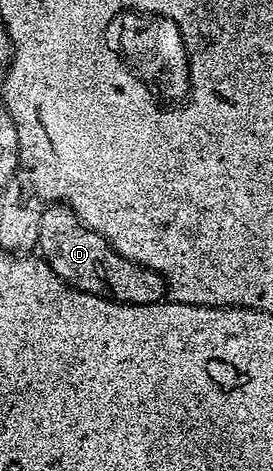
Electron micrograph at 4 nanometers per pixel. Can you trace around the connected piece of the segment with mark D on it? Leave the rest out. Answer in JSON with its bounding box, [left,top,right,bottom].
[36,203,166,305]

